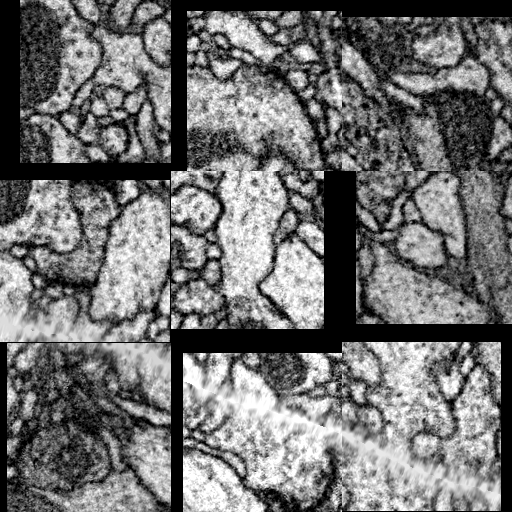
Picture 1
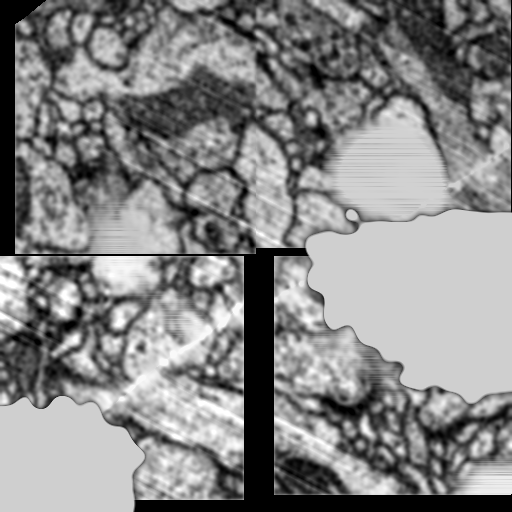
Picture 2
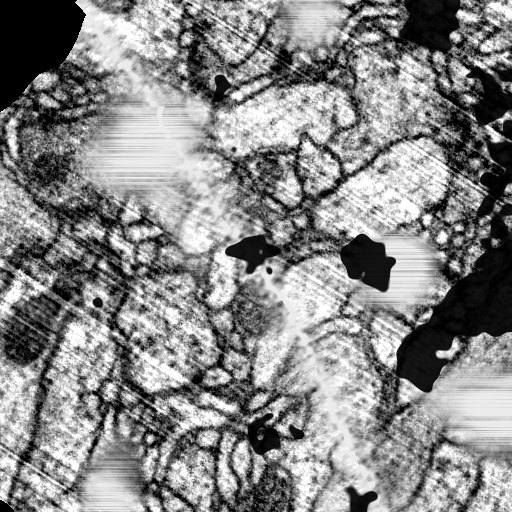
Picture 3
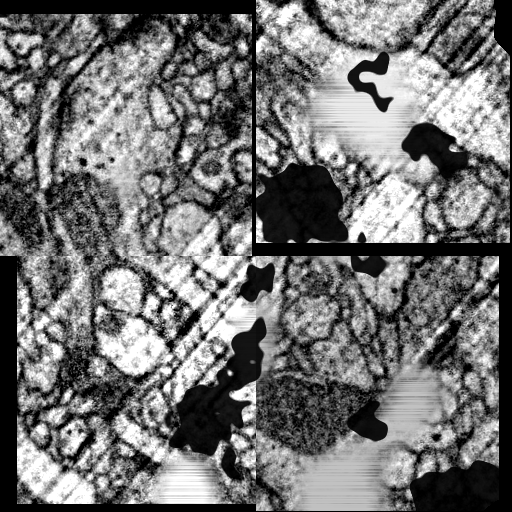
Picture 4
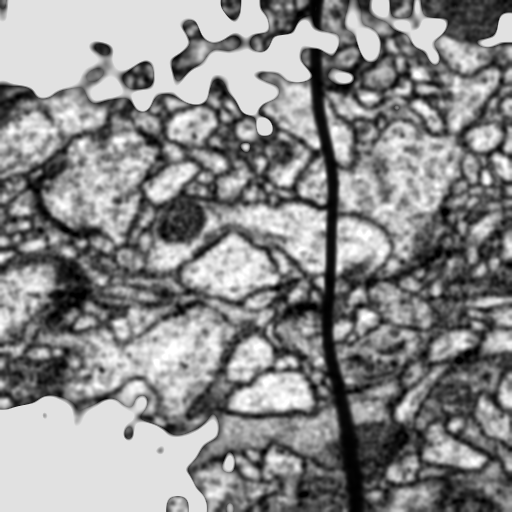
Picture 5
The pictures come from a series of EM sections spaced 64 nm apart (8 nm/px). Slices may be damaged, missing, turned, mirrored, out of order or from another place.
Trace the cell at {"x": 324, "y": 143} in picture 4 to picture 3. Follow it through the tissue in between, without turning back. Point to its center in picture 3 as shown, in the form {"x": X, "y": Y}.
{"x": 201, "y": 232}

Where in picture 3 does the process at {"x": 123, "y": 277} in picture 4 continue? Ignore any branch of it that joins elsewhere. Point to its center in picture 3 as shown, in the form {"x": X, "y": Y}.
{"x": 390, "y": 333}

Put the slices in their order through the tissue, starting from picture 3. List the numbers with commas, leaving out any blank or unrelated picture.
3, 5, 1, 2, 4

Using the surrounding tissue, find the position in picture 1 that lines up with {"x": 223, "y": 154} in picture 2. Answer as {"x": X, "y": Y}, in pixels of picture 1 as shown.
{"x": 210, "y": 174}

